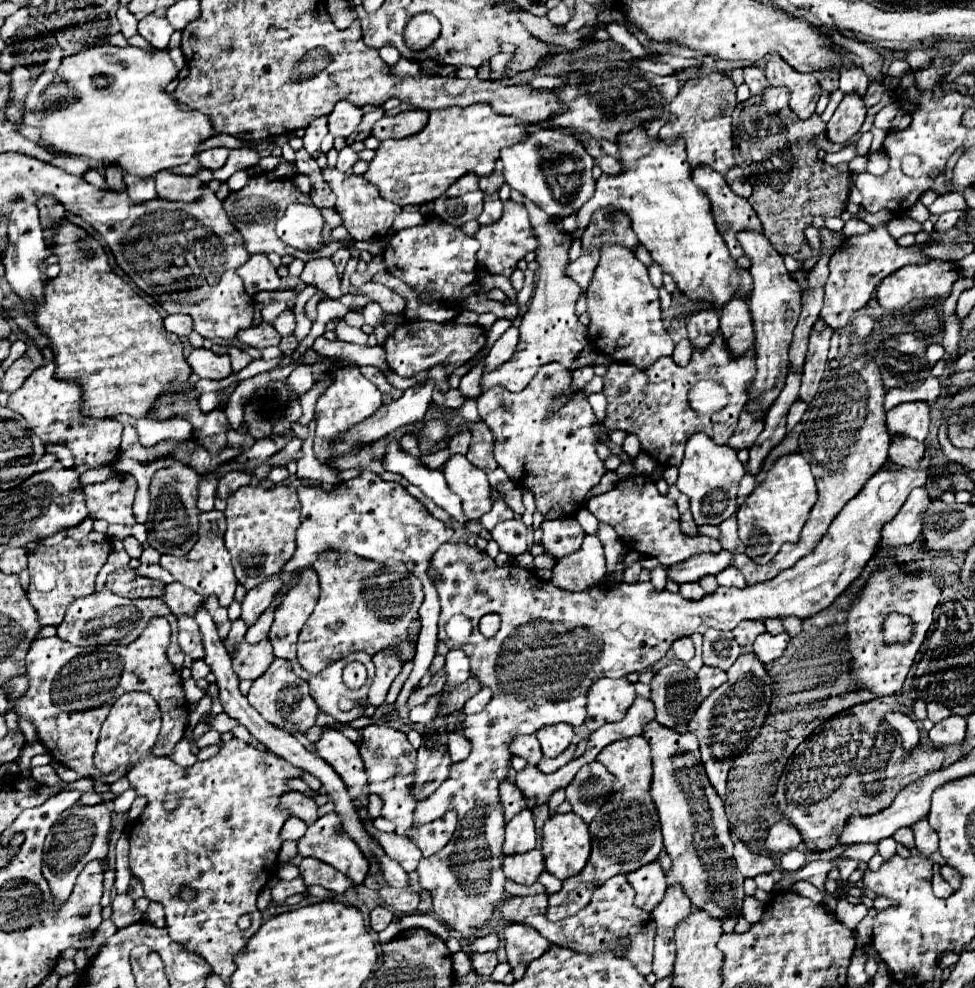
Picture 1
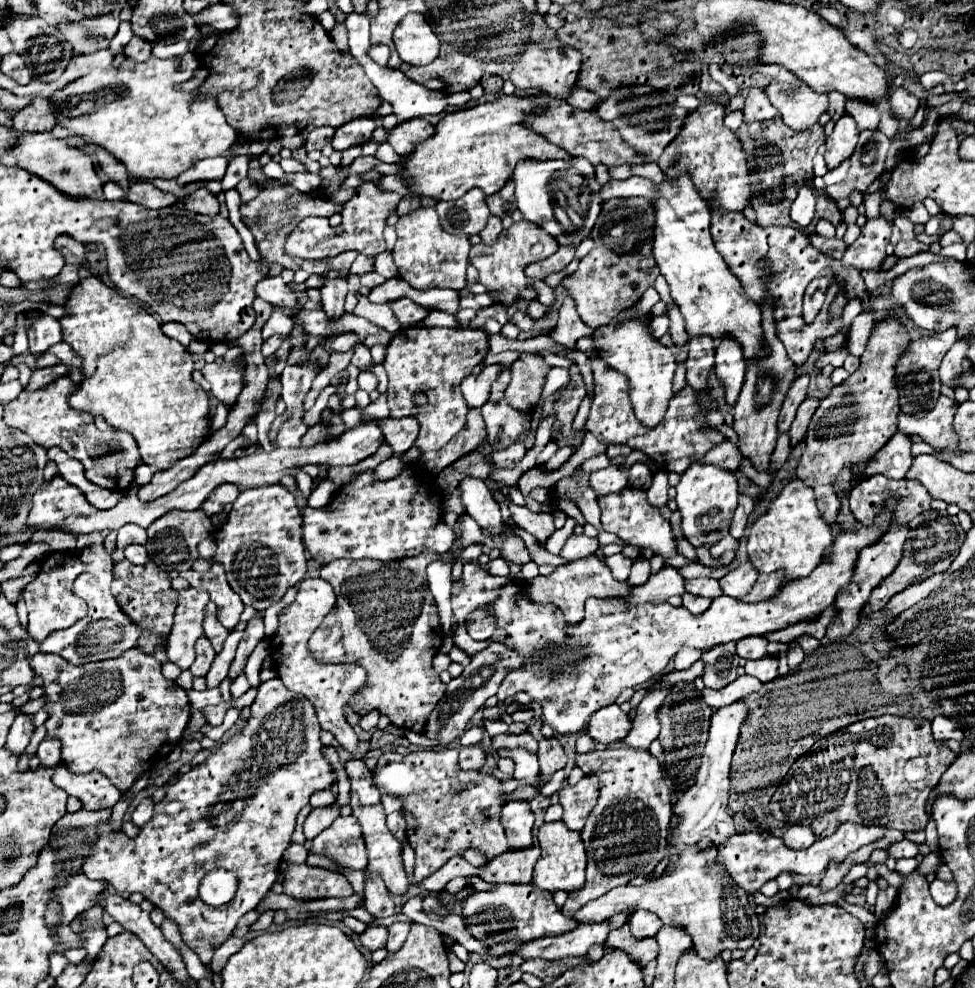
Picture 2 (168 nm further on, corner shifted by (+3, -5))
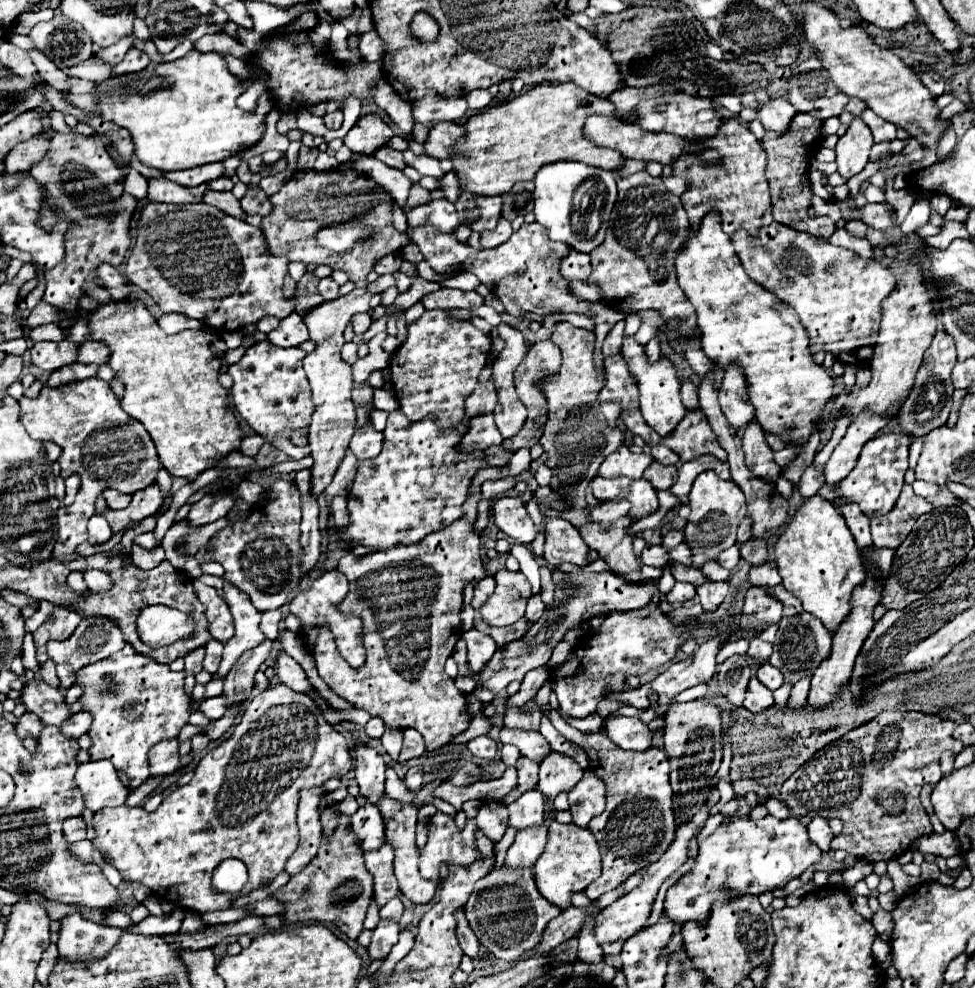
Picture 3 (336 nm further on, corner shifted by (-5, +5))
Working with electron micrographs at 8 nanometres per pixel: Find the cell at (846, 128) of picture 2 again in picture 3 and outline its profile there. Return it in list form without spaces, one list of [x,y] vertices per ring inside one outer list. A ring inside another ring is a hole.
[[[853,118],[847,132],[837,142],[837,172],[843,178],[859,174],[869,162],[869,150],[873,146],[873,136],[869,126],[861,118]]]

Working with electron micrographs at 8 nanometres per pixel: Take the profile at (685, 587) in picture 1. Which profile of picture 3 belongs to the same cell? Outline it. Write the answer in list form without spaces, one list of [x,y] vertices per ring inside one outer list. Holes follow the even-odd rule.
[[[705,582],[705,584],[697,586],[697,596],[699,596],[705,612],[717,610],[717,606],[727,596],[727,582]]]

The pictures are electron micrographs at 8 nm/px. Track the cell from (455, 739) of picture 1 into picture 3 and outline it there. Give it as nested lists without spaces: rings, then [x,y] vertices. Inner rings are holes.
[[[479,736],[479,738],[471,740],[467,744],[467,748],[469,748],[469,752],[473,756],[485,758],[485,760],[493,760],[495,754],[497,754],[497,742],[493,738],[489,738],[489,736]]]

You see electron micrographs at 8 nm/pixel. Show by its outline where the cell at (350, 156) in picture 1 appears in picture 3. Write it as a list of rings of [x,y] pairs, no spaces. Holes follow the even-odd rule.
[[[381,146],[379,150],[373,152],[373,158],[385,162],[387,166],[393,166],[393,168],[403,168],[405,162],[403,162],[403,154],[399,150],[393,150],[389,146]]]

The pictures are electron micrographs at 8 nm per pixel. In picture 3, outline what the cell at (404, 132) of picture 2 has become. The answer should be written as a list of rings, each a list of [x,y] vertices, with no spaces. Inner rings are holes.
[[[437,122],[433,124],[433,128],[429,128],[429,136],[423,144],[425,154],[433,156],[437,160],[449,158],[449,142],[455,142],[457,138],[461,138],[463,134],[463,126],[455,124],[455,122]]]

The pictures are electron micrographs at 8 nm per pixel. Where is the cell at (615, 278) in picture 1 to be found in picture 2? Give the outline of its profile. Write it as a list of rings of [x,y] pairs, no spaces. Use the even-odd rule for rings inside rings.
[[[637,308],[623,310],[611,324],[597,328],[595,332],[595,346],[599,348],[599,356],[617,372],[625,374],[629,380],[629,398],[633,404],[633,412],[641,424],[647,424],[647,428],[655,428],[657,422],[663,420],[669,400],[673,396],[671,380],[677,368],[677,362],[673,358],[673,352],[665,348],[659,340],[655,340],[649,334],[649,314],[639,316],[633,320],[627,320],[627,314],[633,314]],[[621,320],[621,322],[619,322]],[[619,322],[619,326],[617,326]]]

